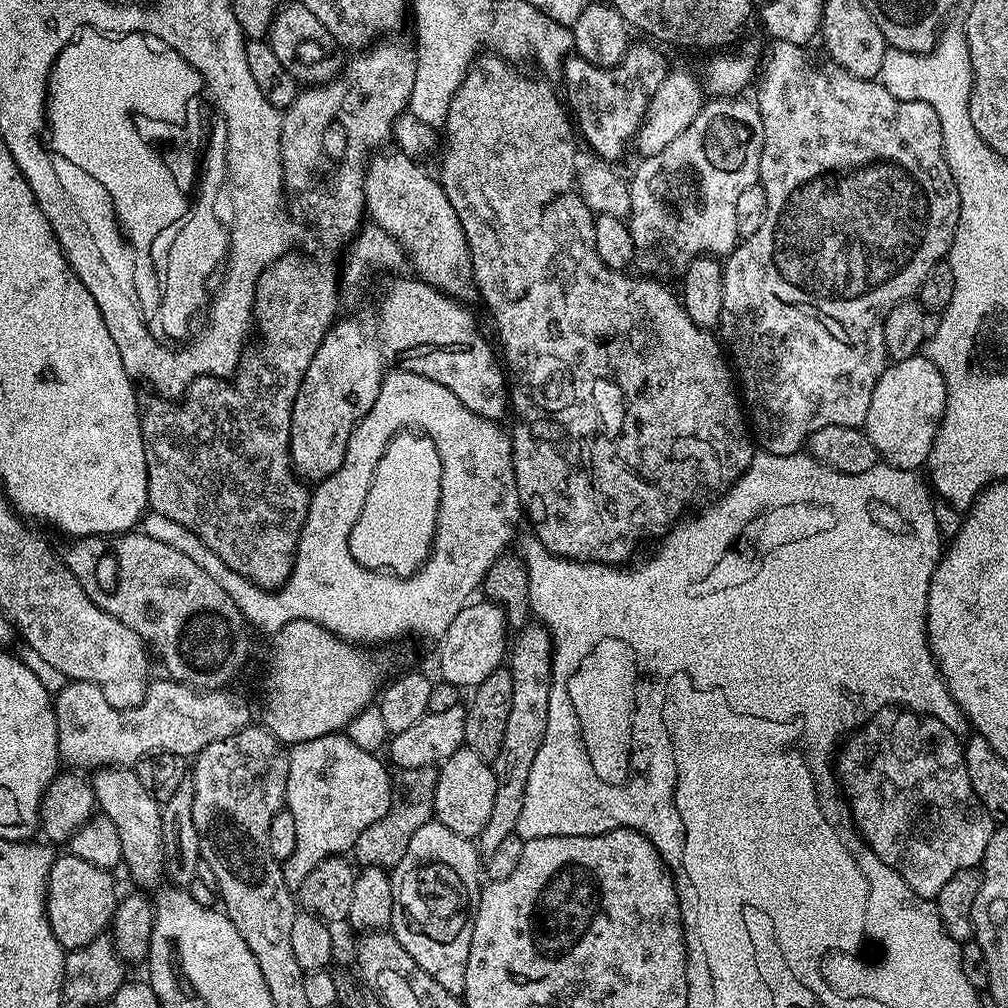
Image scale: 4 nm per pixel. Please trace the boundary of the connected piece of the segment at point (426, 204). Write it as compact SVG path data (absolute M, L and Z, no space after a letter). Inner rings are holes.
M395 146L385 147L369 159L364 174L364 202L367 215L371 223L389 232L400 243L410 264L412 260L413 266L416 267L415 275L419 279L451 299L468 302L471 296L477 295L477 290L472 283L472 259L468 239L462 230L462 222L458 222L458 214L454 214L454 206L450 206L450 198L446 198L446 190L439 179L416 164L419 163L413 157L407 156Z

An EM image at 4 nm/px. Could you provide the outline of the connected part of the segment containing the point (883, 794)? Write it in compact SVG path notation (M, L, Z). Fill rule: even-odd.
M893 706L883 708L878 714L874 714L862 728L857 728L847 737L846 743L848 745L845 748L843 745L835 757L834 772L838 777L842 795L848 802L848 809L852 811L852 820L856 824L857 832L860 833L861 841L865 845L868 843L868 848L872 851L869 853L875 859L886 862L886 866L894 869L904 879L906 886L910 886L910 890L914 890L914 894L918 894L923 900L935 901L937 894L942 890L942 886L946 886L946 882L950 882L950 878L954 878L954 874L958 874L958 870L976 868L983 861L986 846L990 846L990 838L994 831L994 821L991 814L986 810L986 806L982 806L978 794L974 794L974 786L970 786L970 774L966 770L964 744L961 737L955 736L948 729L947 724L938 722L932 716Z

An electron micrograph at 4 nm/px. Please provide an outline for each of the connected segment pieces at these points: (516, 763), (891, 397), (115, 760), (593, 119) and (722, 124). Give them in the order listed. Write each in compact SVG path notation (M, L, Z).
M539 622L525 624L515 633L510 644L514 698L510 698L510 718L506 718L506 734L502 738L502 750L498 750L494 761L496 774L494 807L490 809L490 822L486 822L478 837L479 851L485 857L494 854L494 850L503 840L514 835L518 818L522 815L530 766L534 766L534 758L538 758L538 746L542 746L542 738L546 738L546 718L550 710L552 685L552 650L552 635Z
M917 354L889 363L878 378L878 386L874 386L862 431L868 435L877 453L892 467L923 469L932 453L940 420L944 417L947 393L938 366L934 366L927 355Z
M163 678L153 679L148 685L148 692L144 701L137 708L125 710L115 708L106 700L106 694L98 686L90 682L74 680L65 683L65 688L55 693L54 707L58 722L58 746L60 755L68 760L73 769L115 768L117 766L135 766L144 756L151 756L161 750L182 756L194 758L203 748L210 746L210 742L218 742L222 738L230 738L253 723L252 712L248 704L240 696L231 696L228 690L201 690L192 688L188 684L179 684L177 680Z
M629 43L626 54L612 68L586 62L586 58L572 54L563 62L562 77L568 91L567 103L572 103L575 123L596 152L599 159L616 162L635 141L636 133L644 125L648 107L662 82L668 77L670 65L664 61L659 47Z
M712 98L705 103L700 109L698 118L694 118L694 122L690 122L690 126L686 126L686 130L682 130L682 134L678 134L678 138L674 138L674 142L670 142L670 146L662 146L662 150L658 150L658 154L653 156L645 156L639 162L636 173L630 176L628 189L630 190L630 210L632 213L627 216L628 229L634 238L634 246L636 247L635 267L643 275L653 278L668 278L664 276L672 276L683 273L686 265L694 258L699 256L714 256L717 258L727 257L729 252L736 249L738 241L741 239L738 234L738 218L734 218L734 210L738 203L742 190L746 190L746 186L757 183L760 179L760 159L762 158L762 118L760 112L756 108L755 103L751 99L740 100L744 98Z

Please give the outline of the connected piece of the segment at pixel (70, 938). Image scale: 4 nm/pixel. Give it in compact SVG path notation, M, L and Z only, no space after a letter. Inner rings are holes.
M65 854L53 859L48 875L48 921L65 950L86 946L86 942L94 942L94 938L109 931L118 903L112 875L109 869L94 866L86 858Z

